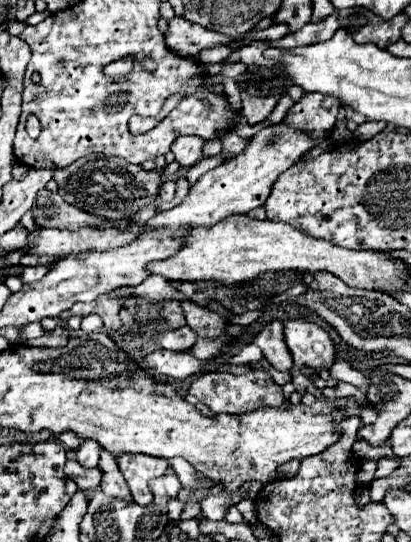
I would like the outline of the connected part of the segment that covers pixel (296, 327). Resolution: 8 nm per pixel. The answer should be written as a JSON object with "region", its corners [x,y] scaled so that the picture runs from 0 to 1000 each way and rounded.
{"region":[[[740,585],[691,592],[691,629],[715,662],[710,707],[720,718],[745,718],[754,710],[749,696],[740,696],[725,677],[754,673],[774,685],[779,677],[803,677],[813,670],[813,637],[803,618]]]}

